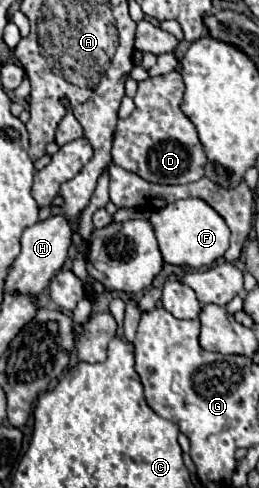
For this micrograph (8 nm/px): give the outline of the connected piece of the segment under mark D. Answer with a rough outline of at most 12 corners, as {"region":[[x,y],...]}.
{"region":[[179,72],[139,82],[117,166],[155,184],[203,176]]}

